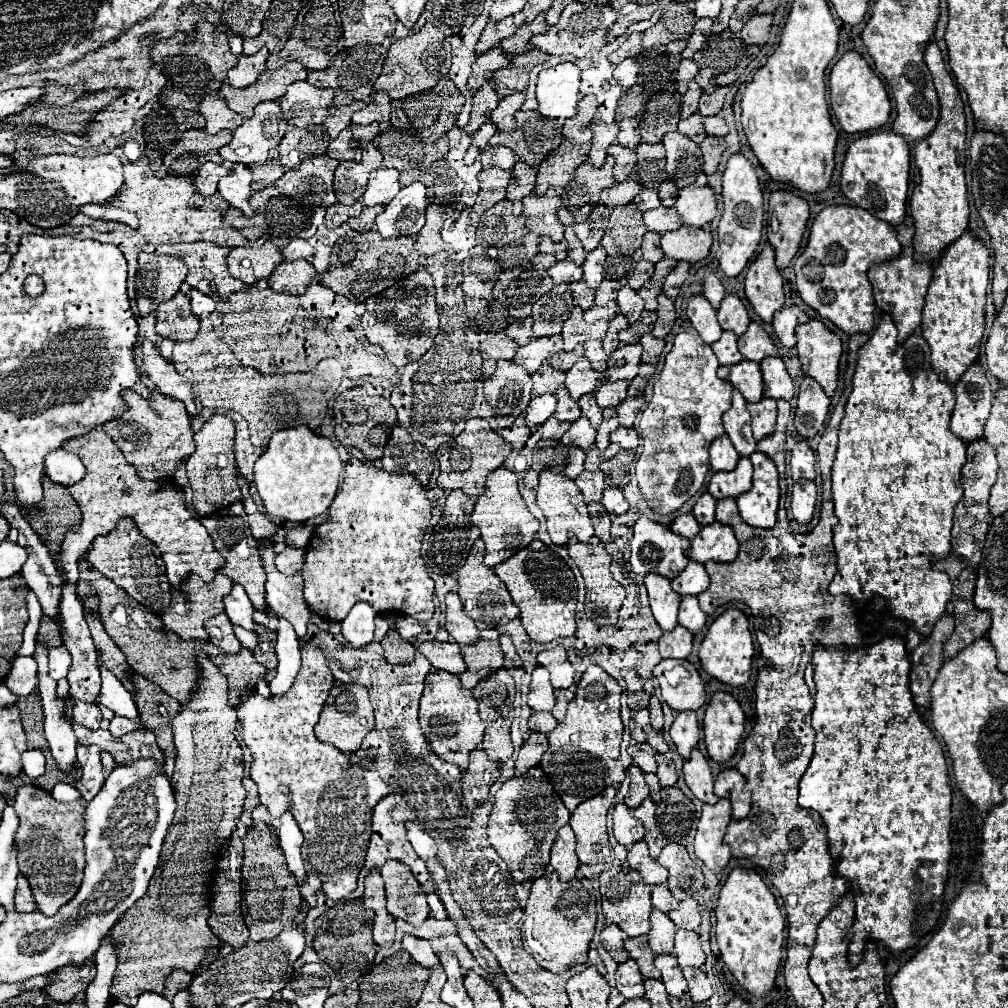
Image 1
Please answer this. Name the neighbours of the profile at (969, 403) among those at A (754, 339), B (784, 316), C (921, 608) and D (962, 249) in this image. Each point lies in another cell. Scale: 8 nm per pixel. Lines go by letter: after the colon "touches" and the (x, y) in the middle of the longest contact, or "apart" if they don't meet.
A: apart
B: apart
C: touches (951, 416)
D: touches (965, 372)

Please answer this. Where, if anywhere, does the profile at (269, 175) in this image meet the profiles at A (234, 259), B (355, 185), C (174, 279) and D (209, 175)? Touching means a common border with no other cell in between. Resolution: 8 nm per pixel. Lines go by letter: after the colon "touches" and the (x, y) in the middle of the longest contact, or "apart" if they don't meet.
A: apart
B: apart
C: apart
D: apart

